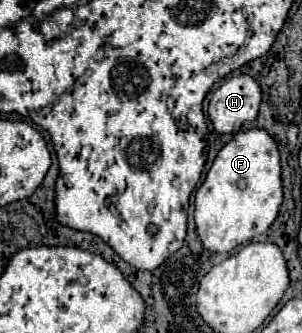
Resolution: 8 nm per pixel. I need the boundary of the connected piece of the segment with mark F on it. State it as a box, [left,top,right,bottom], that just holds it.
[194,129,284,253]

